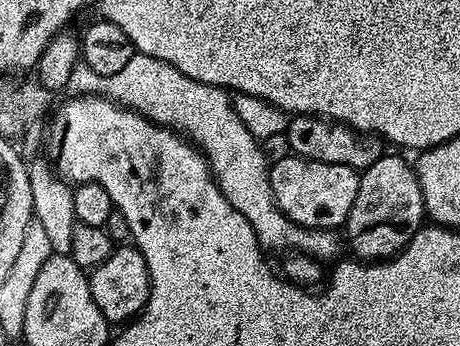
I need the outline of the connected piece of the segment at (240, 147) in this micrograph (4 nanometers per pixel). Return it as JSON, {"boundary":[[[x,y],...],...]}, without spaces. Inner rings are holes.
{"boundary":[[[134,54],[131,62],[123,66],[123,70],[110,76],[95,74],[95,70],[84,66],[74,67],[67,88],[68,91],[77,92],[73,94],[103,96],[123,108],[146,116],[151,122],[161,124],[164,128],[172,128],[188,137],[205,153],[205,161],[209,163],[213,181],[219,186],[223,198],[227,198],[227,202],[231,202],[231,206],[235,206],[235,210],[239,210],[239,214],[243,214],[243,218],[251,222],[251,230],[255,230],[255,238],[262,249],[285,248],[284,250],[303,252],[322,262],[332,261],[338,255],[336,231],[304,228],[291,222],[291,218],[277,209],[269,181],[270,163],[265,159],[260,143],[253,137],[251,130],[247,130],[247,126],[243,126],[239,119],[239,114],[235,114],[233,96],[226,89],[187,78],[187,74],[175,70],[175,66],[159,58],[140,54]]]}

